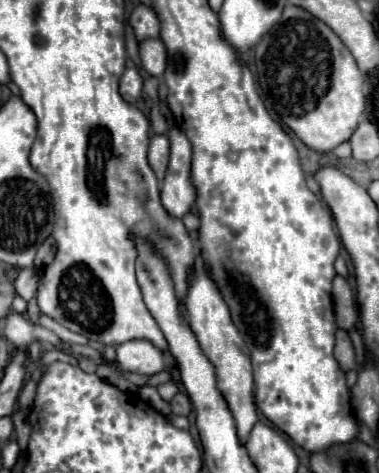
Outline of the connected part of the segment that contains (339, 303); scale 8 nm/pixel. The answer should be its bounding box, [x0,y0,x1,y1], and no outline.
[333,276,359,332]

